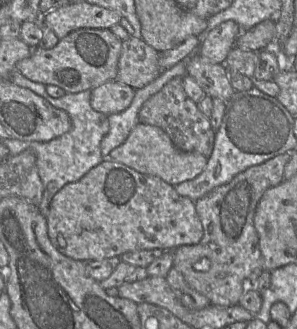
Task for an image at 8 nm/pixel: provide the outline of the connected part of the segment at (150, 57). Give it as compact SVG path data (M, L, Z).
M130 36L122 41L115 81L135 90L145 87L162 73L158 58L159 52L143 39Z

